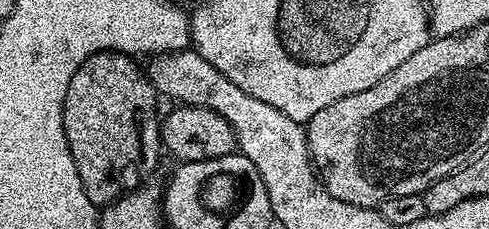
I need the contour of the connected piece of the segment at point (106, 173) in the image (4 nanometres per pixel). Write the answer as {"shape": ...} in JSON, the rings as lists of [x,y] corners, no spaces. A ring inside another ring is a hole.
{"shape":[[[114,50],[93,54],[75,71],[65,94],[65,138],[81,174],[81,186],[97,206],[114,204],[135,191],[159,164],[161,100],[146,71],[135,64],[132,57]]]}

